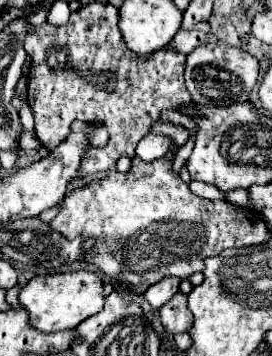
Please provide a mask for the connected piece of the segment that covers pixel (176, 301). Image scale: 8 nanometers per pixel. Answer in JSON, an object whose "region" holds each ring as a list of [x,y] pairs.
{"region":[[[178,293],[174,295],[162,309],[160,309],[162,325],[168,333],[188,333],[192,327],[192,313],[186,303],[186,295]]]}

